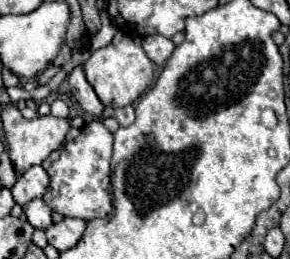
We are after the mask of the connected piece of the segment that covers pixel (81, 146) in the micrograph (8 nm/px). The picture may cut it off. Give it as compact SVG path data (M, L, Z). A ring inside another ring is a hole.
M93 119L83 125L83 133L69 141L61 159L57 159L49 169L51 183L43 195L43 201L57 213L65 217L79 217L79 219L95 219L105 217L111 213L111 193L109 193L109 177L111 177L111 151L113 151L113 135L111 131L99 121Z

